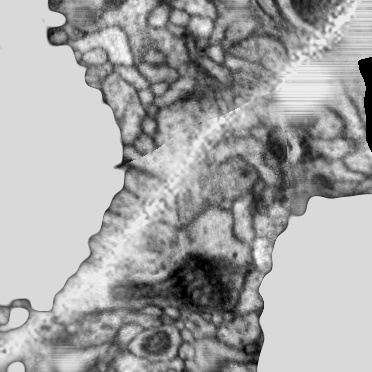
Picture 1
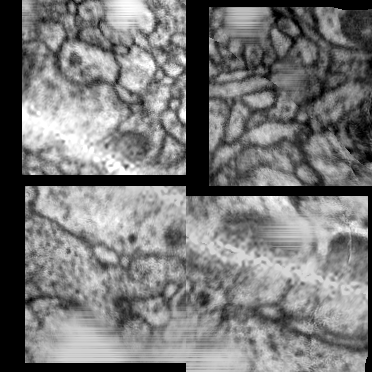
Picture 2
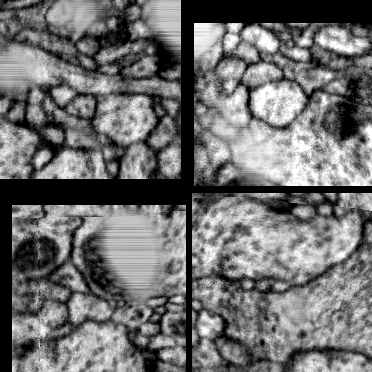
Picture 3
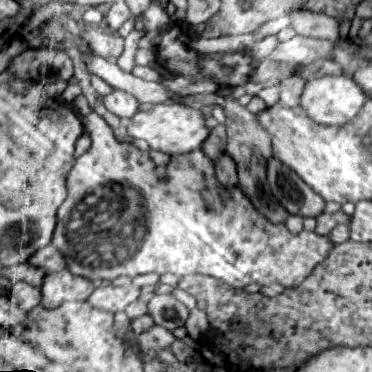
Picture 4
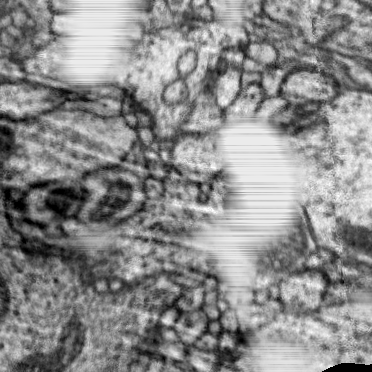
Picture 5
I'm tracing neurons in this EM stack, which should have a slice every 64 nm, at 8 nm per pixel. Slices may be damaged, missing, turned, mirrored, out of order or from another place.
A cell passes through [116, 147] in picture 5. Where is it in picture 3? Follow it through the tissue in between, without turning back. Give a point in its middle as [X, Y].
[338, 143]

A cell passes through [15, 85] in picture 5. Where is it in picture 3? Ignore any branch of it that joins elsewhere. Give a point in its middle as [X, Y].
[280, 103]

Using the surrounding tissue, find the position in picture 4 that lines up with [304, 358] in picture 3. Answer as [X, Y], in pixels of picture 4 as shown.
[309, 352]

